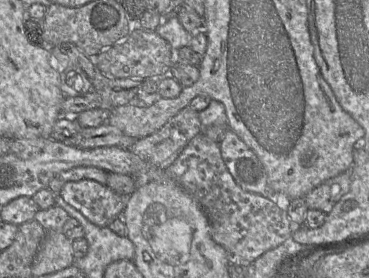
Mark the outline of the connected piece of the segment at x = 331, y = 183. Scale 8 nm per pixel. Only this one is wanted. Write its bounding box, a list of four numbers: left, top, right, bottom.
[304,170,350,214]

